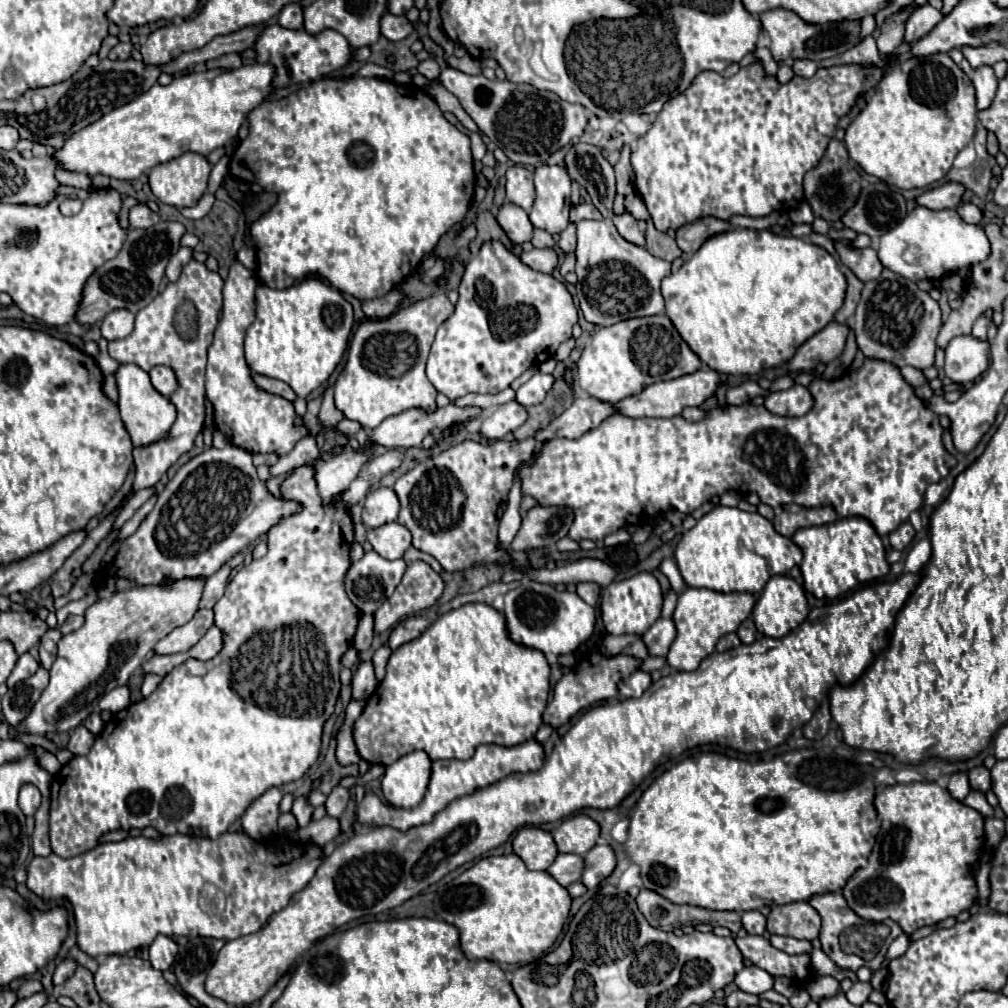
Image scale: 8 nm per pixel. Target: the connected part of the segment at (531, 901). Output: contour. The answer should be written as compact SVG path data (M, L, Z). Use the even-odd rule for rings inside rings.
M517 854L481 858L435 898L437 916L459 928L465 956L497 964L529 964L543 958L561 934L569 910L567 888L549 872L527 870Z

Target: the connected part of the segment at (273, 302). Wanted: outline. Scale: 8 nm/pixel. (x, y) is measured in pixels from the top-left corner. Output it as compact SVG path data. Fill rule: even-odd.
M315 278L301 280L299 284L285 288L285 290L273 290L267 286L259 286L255 298L257 298L257 320L247 328L247 336L245 336L247 364L251 366L253 372L283 380L295 390L297 407L304 407L304 409L298 409L295 406L297 414L295 423L300 426L306 412L307 396L333 374L333 370L337 368L337 364L343 358L343 352L347 350L347 342L351 336L351 328L353 328L353 306L343 298L339 290Z

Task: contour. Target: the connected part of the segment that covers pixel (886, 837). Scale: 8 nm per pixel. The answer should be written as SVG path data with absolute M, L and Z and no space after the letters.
M937 782L895 784L879 792L875 808L881 820L869 864L845 884L843 896L867 920L895 920L905 934L957 916L977 902L973 864L985 840L985 816L955 800Z

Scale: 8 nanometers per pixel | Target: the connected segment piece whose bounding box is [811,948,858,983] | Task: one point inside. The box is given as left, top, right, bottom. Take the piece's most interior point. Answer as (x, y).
(820, 963)

